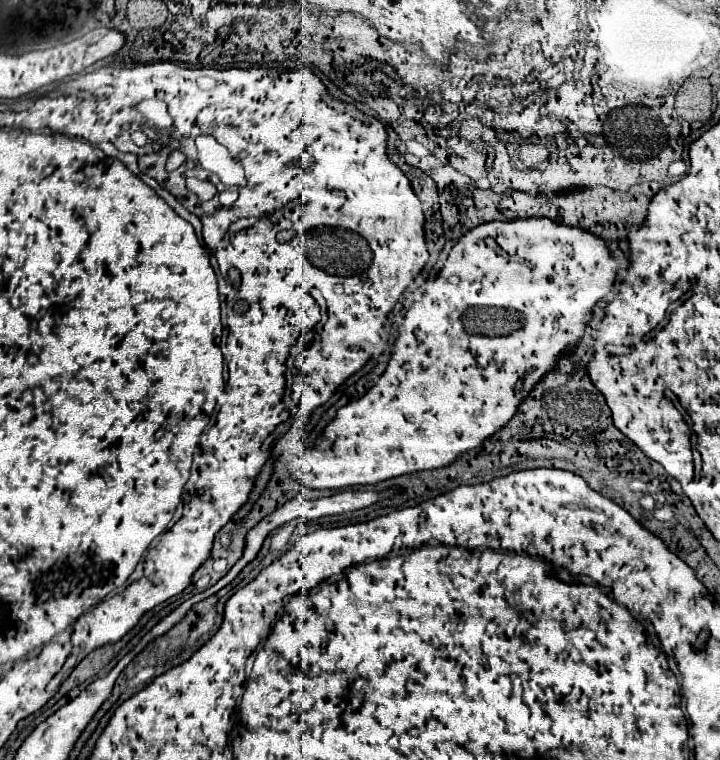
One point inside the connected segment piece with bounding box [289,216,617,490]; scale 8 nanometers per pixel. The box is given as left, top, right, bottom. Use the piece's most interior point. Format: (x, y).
(512, 297)

